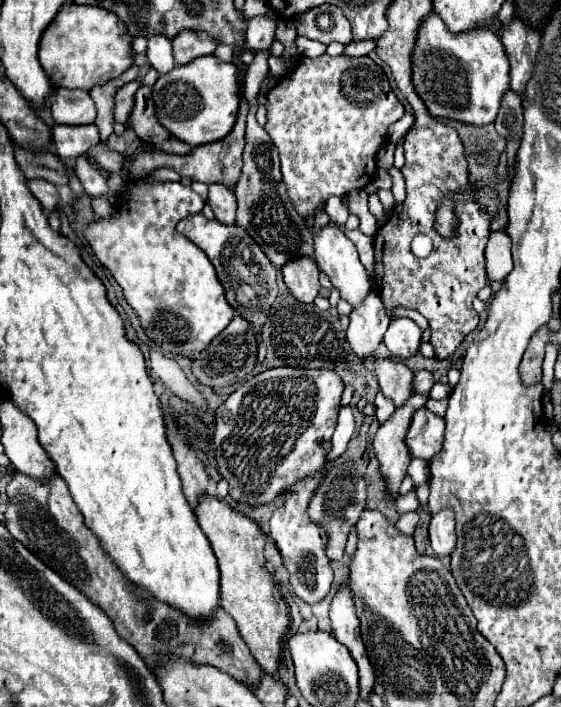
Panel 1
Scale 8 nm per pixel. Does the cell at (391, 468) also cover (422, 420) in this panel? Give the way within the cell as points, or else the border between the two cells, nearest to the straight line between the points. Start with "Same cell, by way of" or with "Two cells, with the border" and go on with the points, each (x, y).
Two cells, with the border (412, 458), (404, 438), (407, 436), (408, 426), (411, 426), (416, 410), (425, 408)

